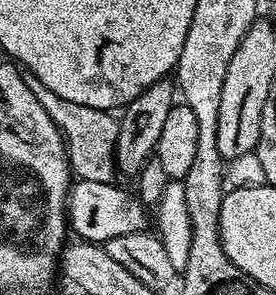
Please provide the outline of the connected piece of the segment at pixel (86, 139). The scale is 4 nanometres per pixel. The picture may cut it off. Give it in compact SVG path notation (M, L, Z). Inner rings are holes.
M25 71L23 77L34 98L42 102L46 114L50 114L50 118L56 121L64 138L71 171L81 180L113 183L115 176L112 175L117 175L118 172L115 157L118 138L117 117L111 111L102 108L91 108L63 100L30 71Z

